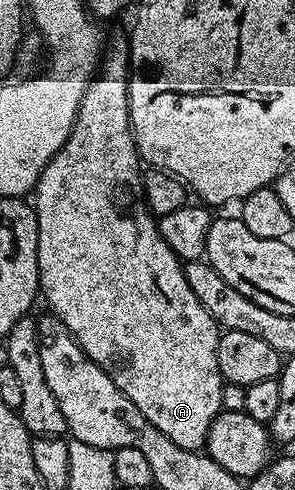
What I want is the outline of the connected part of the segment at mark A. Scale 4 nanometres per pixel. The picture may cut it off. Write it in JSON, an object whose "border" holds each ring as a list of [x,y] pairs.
{"border":[[[125,39],[114,40],[111,44],[109,41],[105,45],[98,71],[90,85],[86,87],[76,122],[64,146],[50,159],[48,166],[44,166],[38,179],[37,189],[32,196],[32,207],[38,216],[38,283],[41,295],[44,300],[46,296],[46,304],[50,307],[47,309],[53,316],[60,318],[64,326],[68,326],[68,330],[76,338],[76,342],[84,350],[87,358],[96,362],[96,366],[100,366],[100,370],[104,370],[104,374],[108,374],[108,378],[116,382],[118,389],[134,403],[136,410],[140,410],[140,414],[144,414],[144,418],[148,418],[148,422],[152,422],[152,426],[156,426],[156,430],[160,430],[160,434],[172,438],[172,442],[176,442],[176,446],[180,446],[185,452],[196,452],[205,449],[208,430],[214,419],[218,417],[218,413],[223,411],[222,385],[224,381],[220,374],[220,366],[216,362],[216,346],[220,329],[218,323],[208,314],[208,310],[200,306],[200,298],[192,294],[192,286],[188,286],[186,281],[183,261],[178,259],[172,246],[164,242],[158,229],[158,220],[147,208],[142,194],[143,175],[144,168],[140,163],[134,133],[130,130],[130,46]]]}

